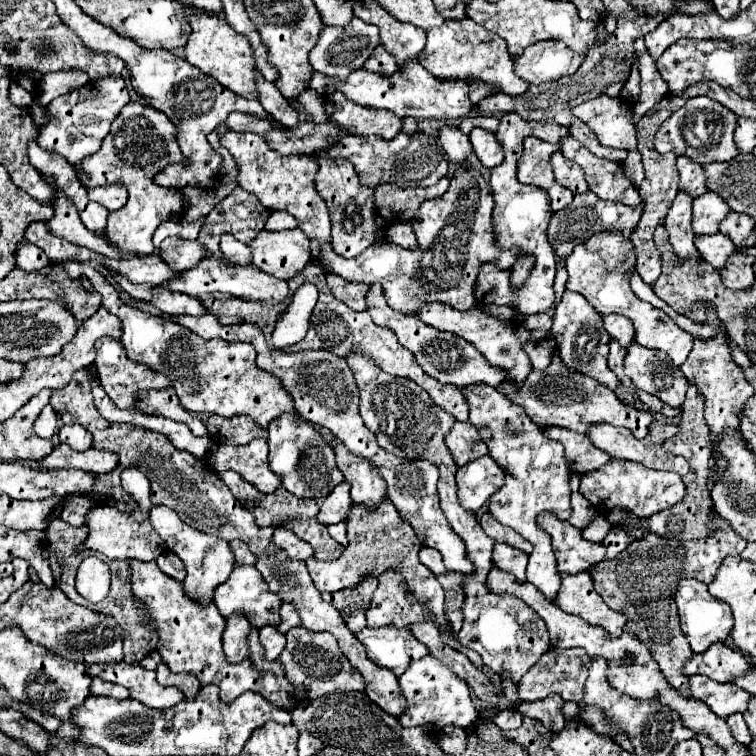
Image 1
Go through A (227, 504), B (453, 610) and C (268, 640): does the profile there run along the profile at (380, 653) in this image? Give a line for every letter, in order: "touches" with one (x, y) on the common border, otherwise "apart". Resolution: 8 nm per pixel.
A: touches (370, 659)
B: apart
C: apart

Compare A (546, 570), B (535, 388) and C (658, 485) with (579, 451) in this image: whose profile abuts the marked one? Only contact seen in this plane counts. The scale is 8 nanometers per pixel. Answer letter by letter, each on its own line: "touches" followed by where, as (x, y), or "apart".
A: touches (561, 446)
B: touches (565, 428)
C: touches (596, 468)

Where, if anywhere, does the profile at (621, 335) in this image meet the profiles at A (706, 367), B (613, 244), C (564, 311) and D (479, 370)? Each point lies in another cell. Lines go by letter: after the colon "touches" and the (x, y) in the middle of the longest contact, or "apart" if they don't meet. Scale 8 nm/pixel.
A: apart
B: touches (628, 319)
C: touches (605, 329)
D: apart

